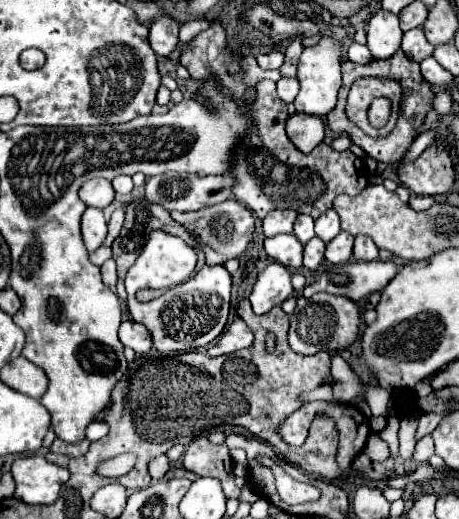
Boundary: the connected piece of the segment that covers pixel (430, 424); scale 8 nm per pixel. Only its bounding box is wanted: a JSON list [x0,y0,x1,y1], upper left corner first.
[415,414,443,440]

